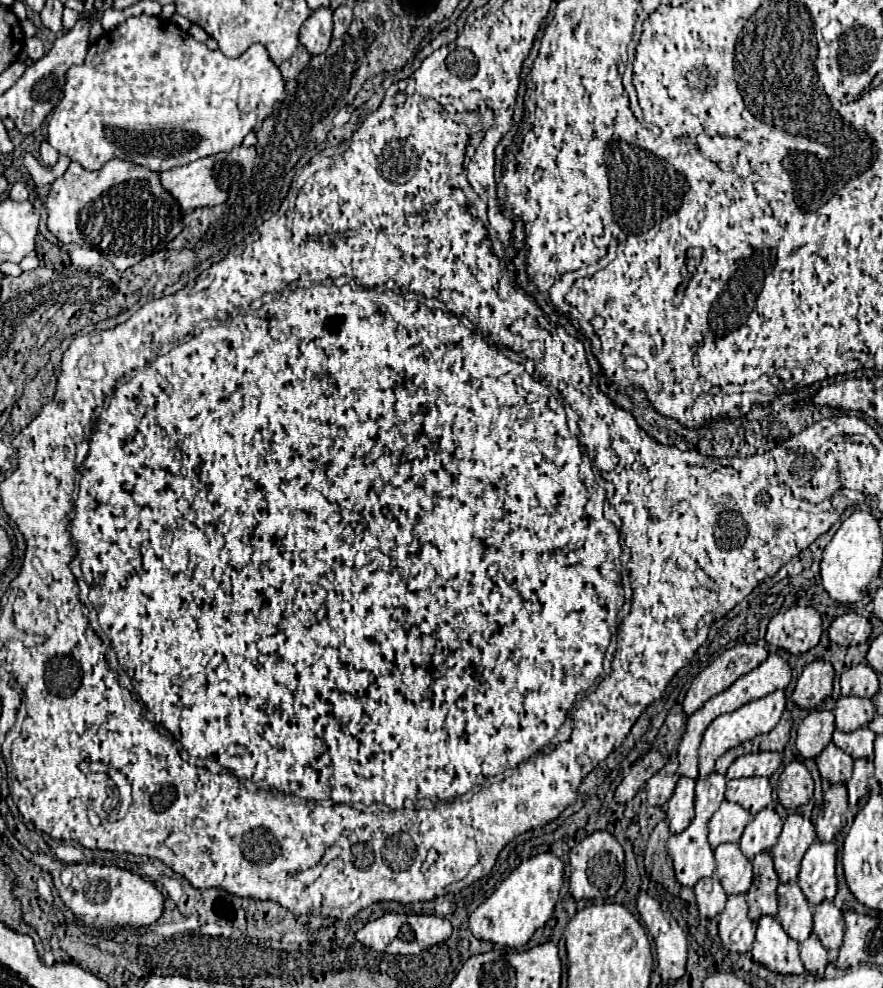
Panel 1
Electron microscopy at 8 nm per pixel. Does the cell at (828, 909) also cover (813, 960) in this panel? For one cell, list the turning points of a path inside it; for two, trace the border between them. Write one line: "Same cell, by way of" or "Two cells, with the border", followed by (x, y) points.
Two cells, with the border (813, 933), (818, 937), (818, 940), (822, 942), (824, 948), (826, 948), (826, 950), (828, 951)

